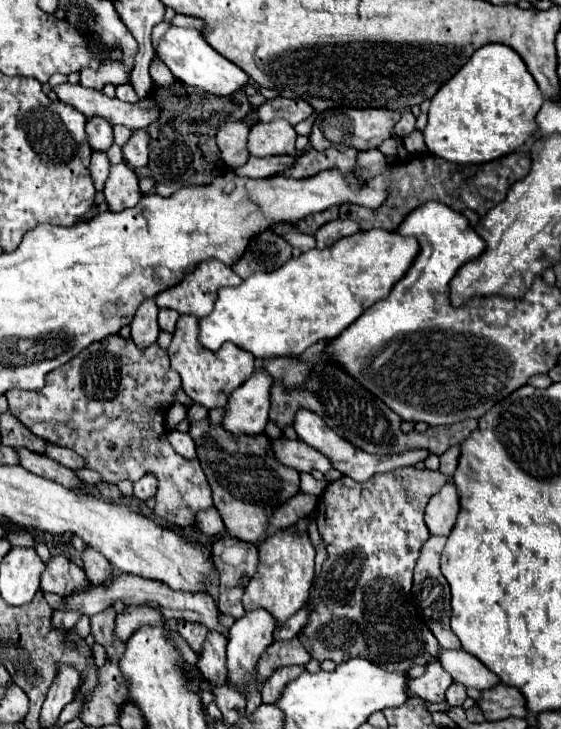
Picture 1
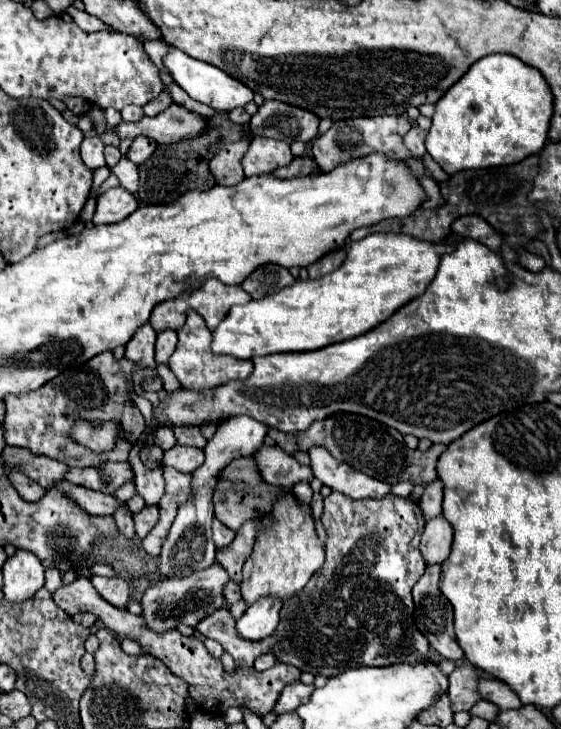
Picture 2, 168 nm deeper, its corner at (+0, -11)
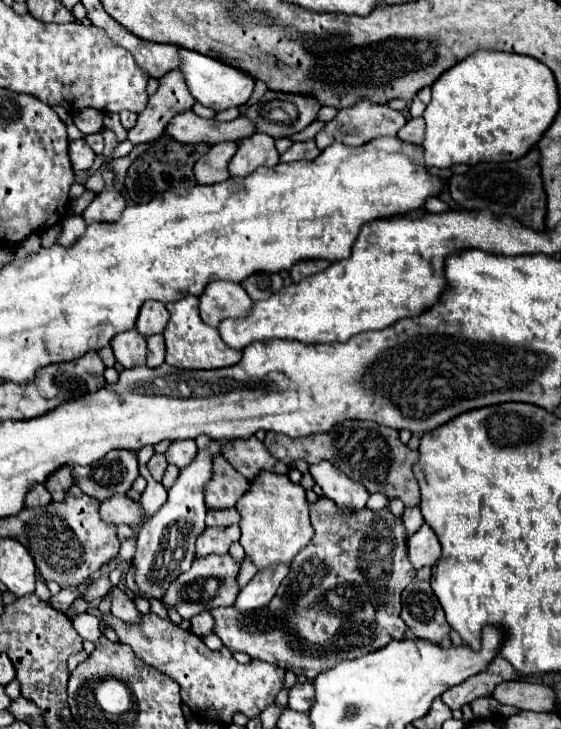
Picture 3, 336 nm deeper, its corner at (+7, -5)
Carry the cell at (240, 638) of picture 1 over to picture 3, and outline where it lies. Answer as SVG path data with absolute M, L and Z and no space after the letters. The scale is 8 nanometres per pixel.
M277 565L277 569L265 569L265 573L257 573L251 583L237 595L235 609L239 613L249 613L269 605L269 601L275 597L279 583L287 573L289 569L285 569L285 565Z

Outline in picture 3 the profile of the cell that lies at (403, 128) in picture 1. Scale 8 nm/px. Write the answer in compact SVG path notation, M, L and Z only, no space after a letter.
M409 119L405 123L405 127L397 133L399 139L403 139L407 143L415 143L415 145L421 145L423 135L425 135L425 121L423 119Z

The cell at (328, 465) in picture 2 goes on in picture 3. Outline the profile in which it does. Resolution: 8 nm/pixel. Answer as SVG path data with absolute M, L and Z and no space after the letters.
M325 459L309 465L309 473L323 489L323 495L333 499L345 511L361 509L369 499L369 491L359 481L347 477L341 469L337 469Z

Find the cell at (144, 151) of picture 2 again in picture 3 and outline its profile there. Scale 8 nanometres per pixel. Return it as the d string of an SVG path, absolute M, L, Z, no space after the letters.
M169 71L165 77L159 81L159 89L155 95L149 97L147 107L139 113L139 119L133 129L129 129L127 139L133 145L139 143L151 143L159 139L165 131L165 125L169 119L177 113L189 111L193 107L195 99L191 97L181 71Z

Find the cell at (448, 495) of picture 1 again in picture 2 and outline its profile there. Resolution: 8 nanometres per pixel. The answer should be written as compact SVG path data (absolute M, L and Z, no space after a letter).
M444 517L428 521L422 531L422 543L420 543L420 553L426 565L432 563L442 565L450 555L450 545L452 545L452 525Z

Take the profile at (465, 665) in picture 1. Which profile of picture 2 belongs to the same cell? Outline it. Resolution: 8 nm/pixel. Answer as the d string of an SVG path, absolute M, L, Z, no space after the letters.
M484 677L484 679L480 679L478 691L482 693L482 697L486 701L496 703L500 709L520 709L522 707L520 697L504 681Z

